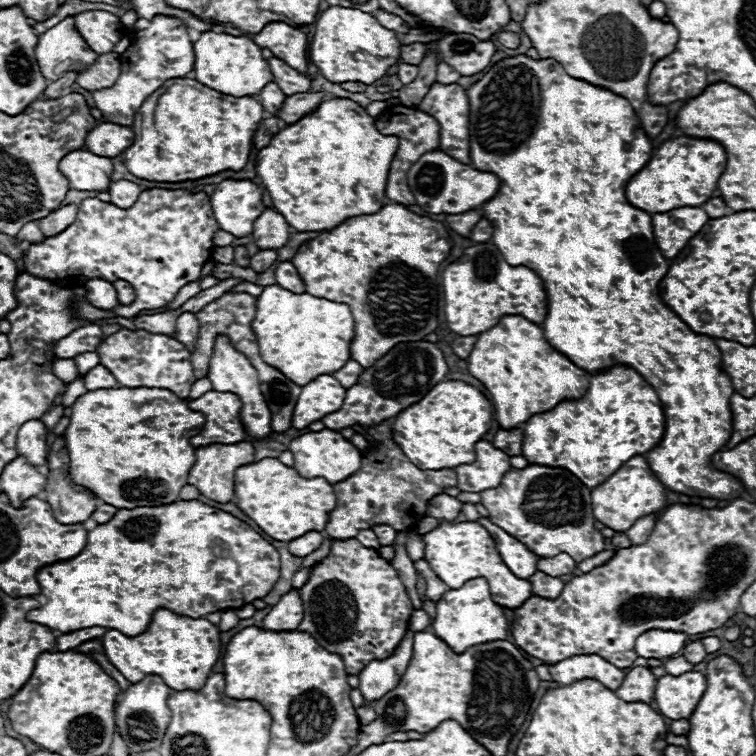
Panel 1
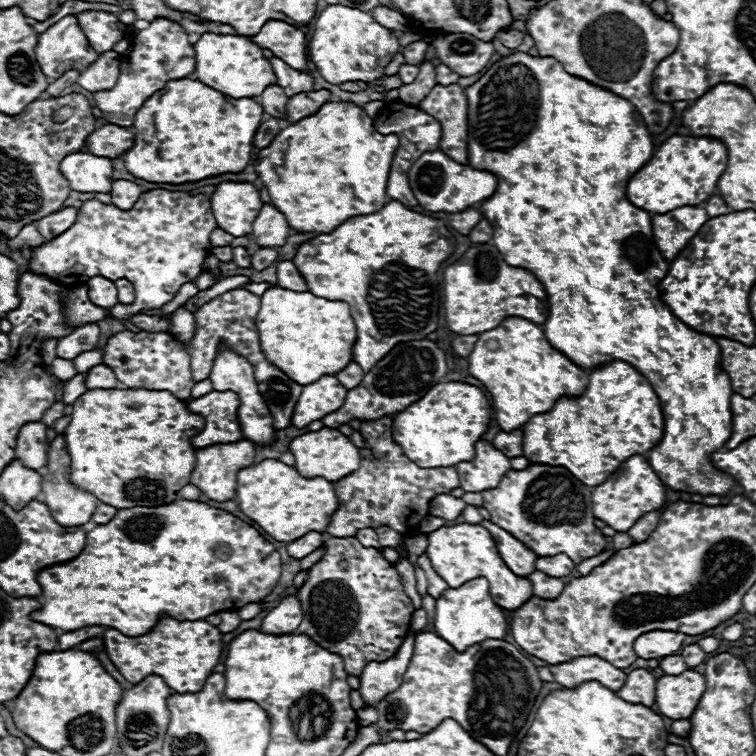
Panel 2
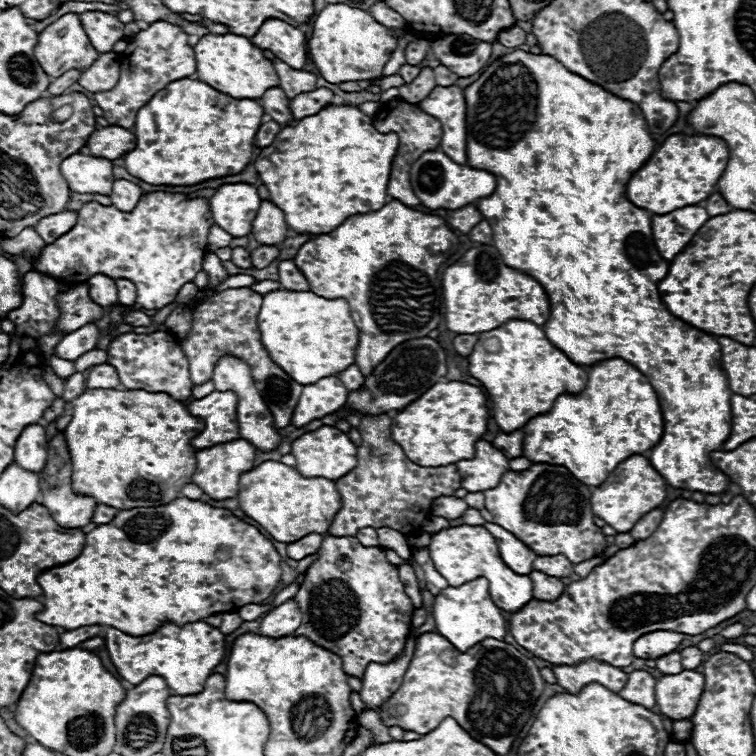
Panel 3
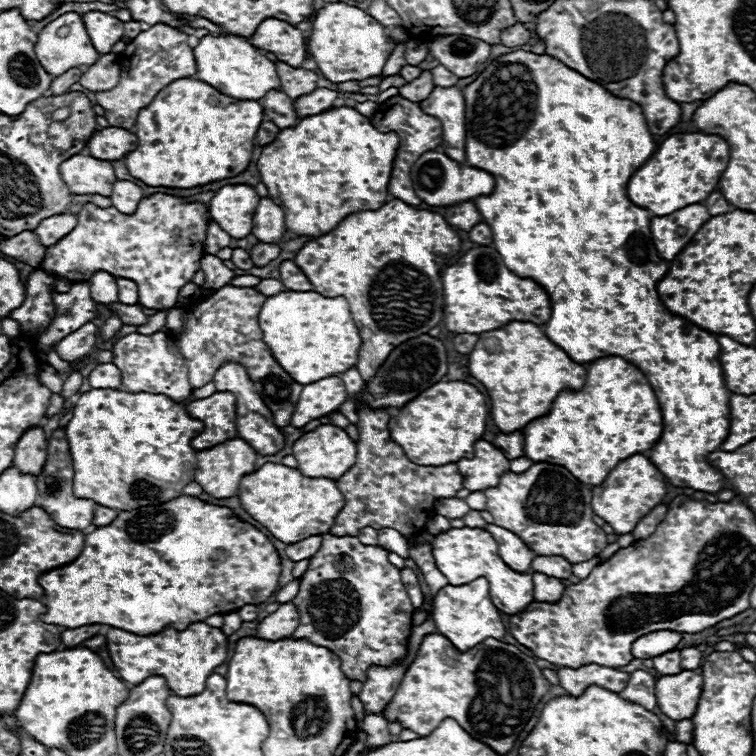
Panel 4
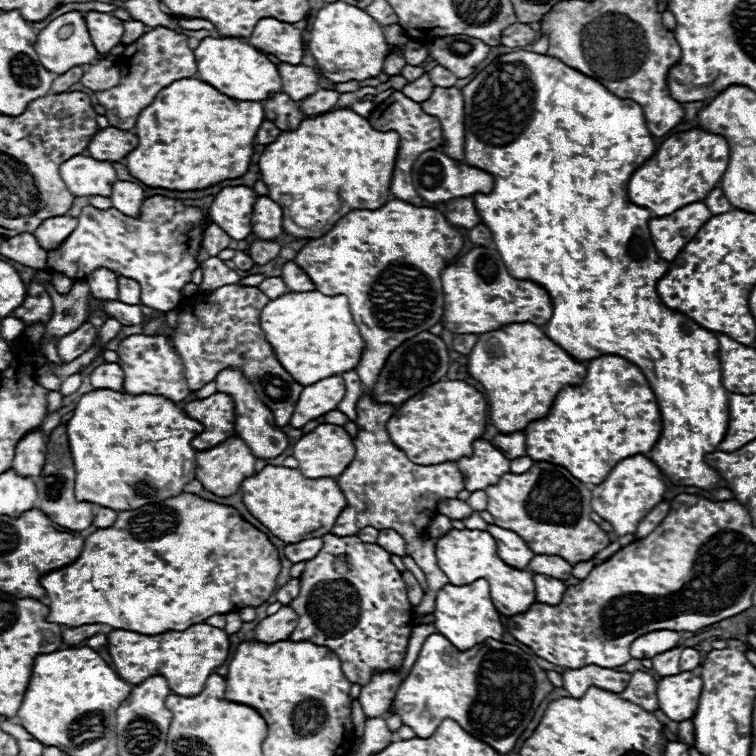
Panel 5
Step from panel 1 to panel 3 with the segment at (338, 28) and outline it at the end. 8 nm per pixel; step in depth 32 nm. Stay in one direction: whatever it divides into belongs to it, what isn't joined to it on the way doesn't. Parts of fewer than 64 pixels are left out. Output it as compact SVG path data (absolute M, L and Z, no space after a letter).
M328 4L314 20L314 32L308 40L308 54L318 72L330 84L376 80L396 50L398 40L388 28L378 24L368 12L346 4Z

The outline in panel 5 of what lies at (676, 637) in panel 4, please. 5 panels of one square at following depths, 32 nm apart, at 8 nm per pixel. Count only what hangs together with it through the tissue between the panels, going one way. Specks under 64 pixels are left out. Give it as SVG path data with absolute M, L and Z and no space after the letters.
M656 630L648 632L640 638L636 638L630 646L632 658L654 658L656 654L662 654L666 650L672 650L680 644L680 634L672 630Z

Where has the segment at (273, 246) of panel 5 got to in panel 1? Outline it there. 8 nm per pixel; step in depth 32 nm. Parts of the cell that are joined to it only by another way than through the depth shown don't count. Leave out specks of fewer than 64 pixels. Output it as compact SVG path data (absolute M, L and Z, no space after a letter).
M260 250L258 254L254 254L250 258L250 268L254 272L264 272L266 268L270 268L276 262L276 250Z

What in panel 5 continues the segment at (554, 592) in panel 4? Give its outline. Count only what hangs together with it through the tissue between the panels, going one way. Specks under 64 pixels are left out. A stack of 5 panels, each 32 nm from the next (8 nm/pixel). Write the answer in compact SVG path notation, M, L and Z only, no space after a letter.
M534 574L534 586L536 586L536 600L544 604L558 604L566 590L562 580L544 574Z

